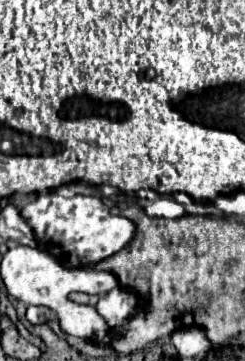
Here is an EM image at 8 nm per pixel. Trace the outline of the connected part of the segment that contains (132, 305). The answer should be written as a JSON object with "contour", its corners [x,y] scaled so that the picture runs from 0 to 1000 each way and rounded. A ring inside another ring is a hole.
{"contour":[[[465,798],[457,809],[408,820],[392,859],[400,870],[433,886],[441,903],[490,903],[506,898],[522,881],[539,881],[563,864],[571,842],[555,831],[555,820],[506,798]]]}

